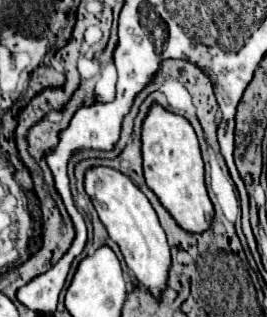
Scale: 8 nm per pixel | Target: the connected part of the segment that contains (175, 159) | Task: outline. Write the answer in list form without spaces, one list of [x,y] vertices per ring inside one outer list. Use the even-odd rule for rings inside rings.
[[[153,105],[141,125],[141,155],[145,181],[159,197],[163,207],[171,213],[171,217],[191,233],[209,229],[209,221],[213,219],[213,205],[205,189],[203,159],[191,123],[161,105]]]

